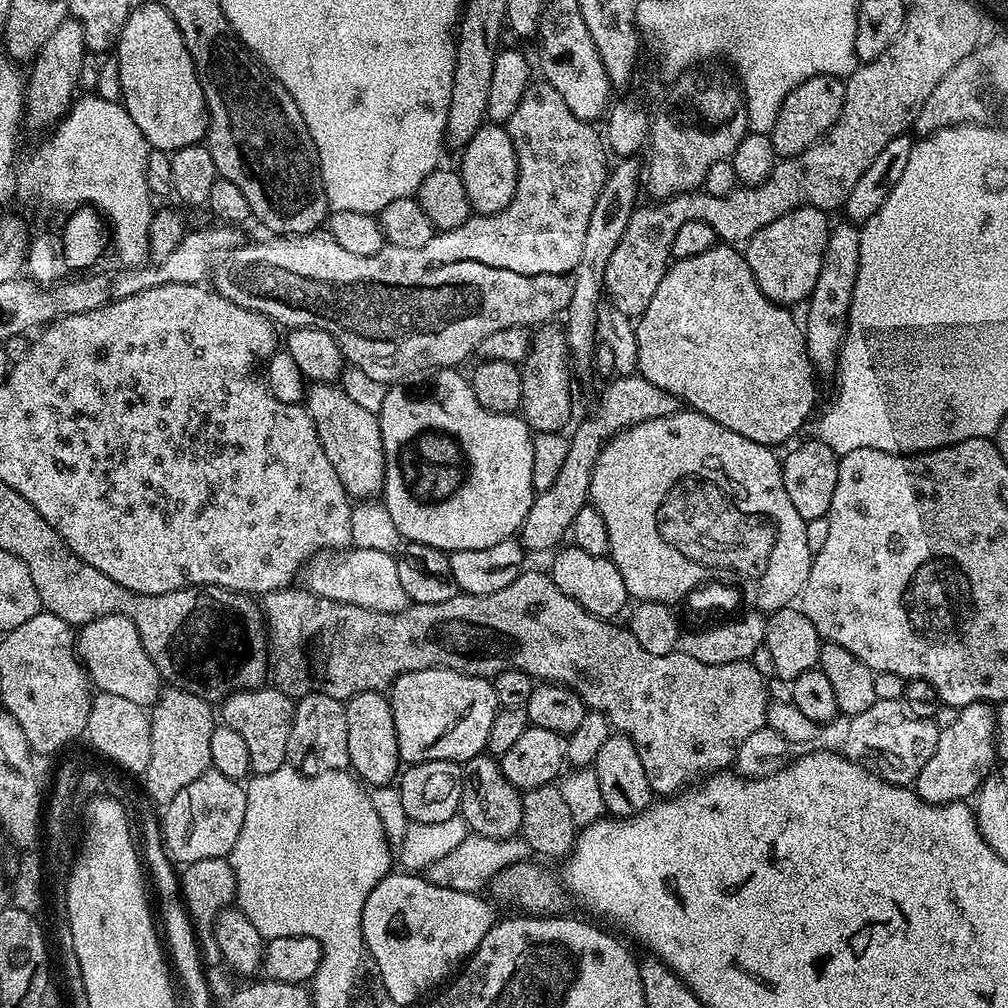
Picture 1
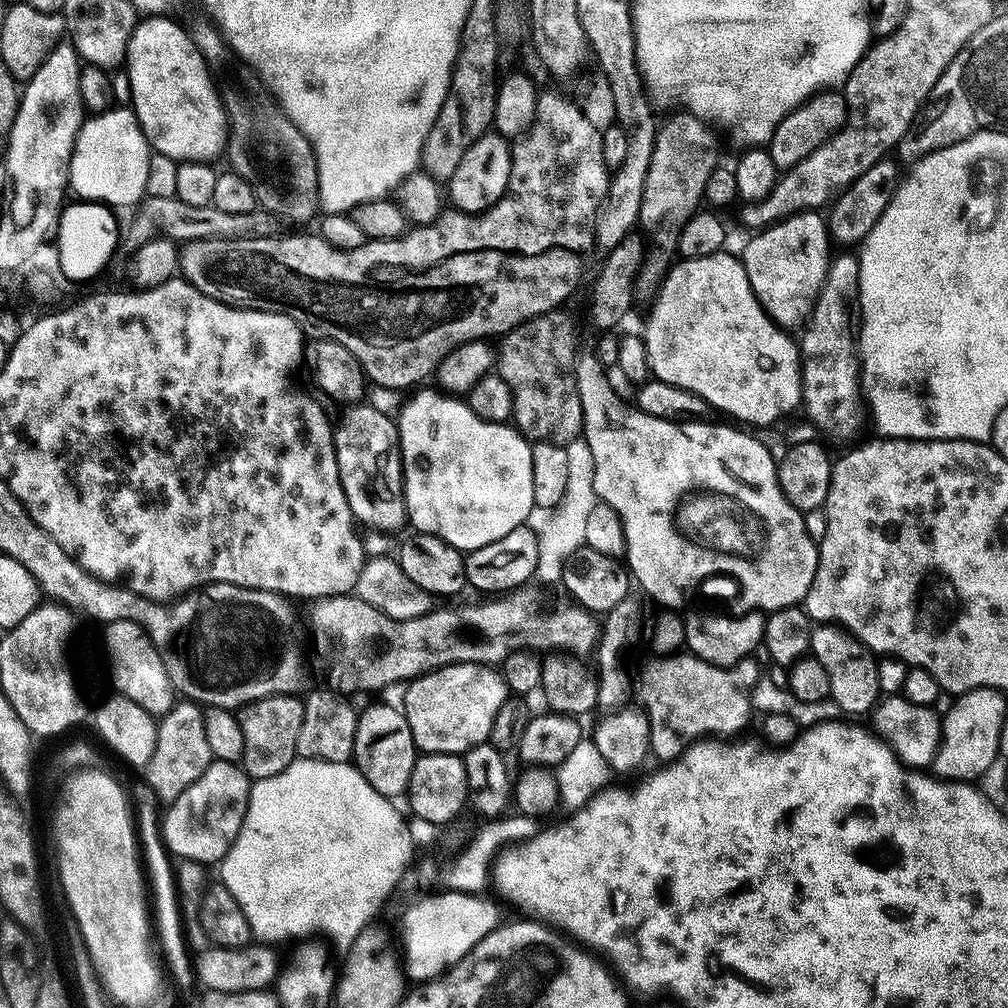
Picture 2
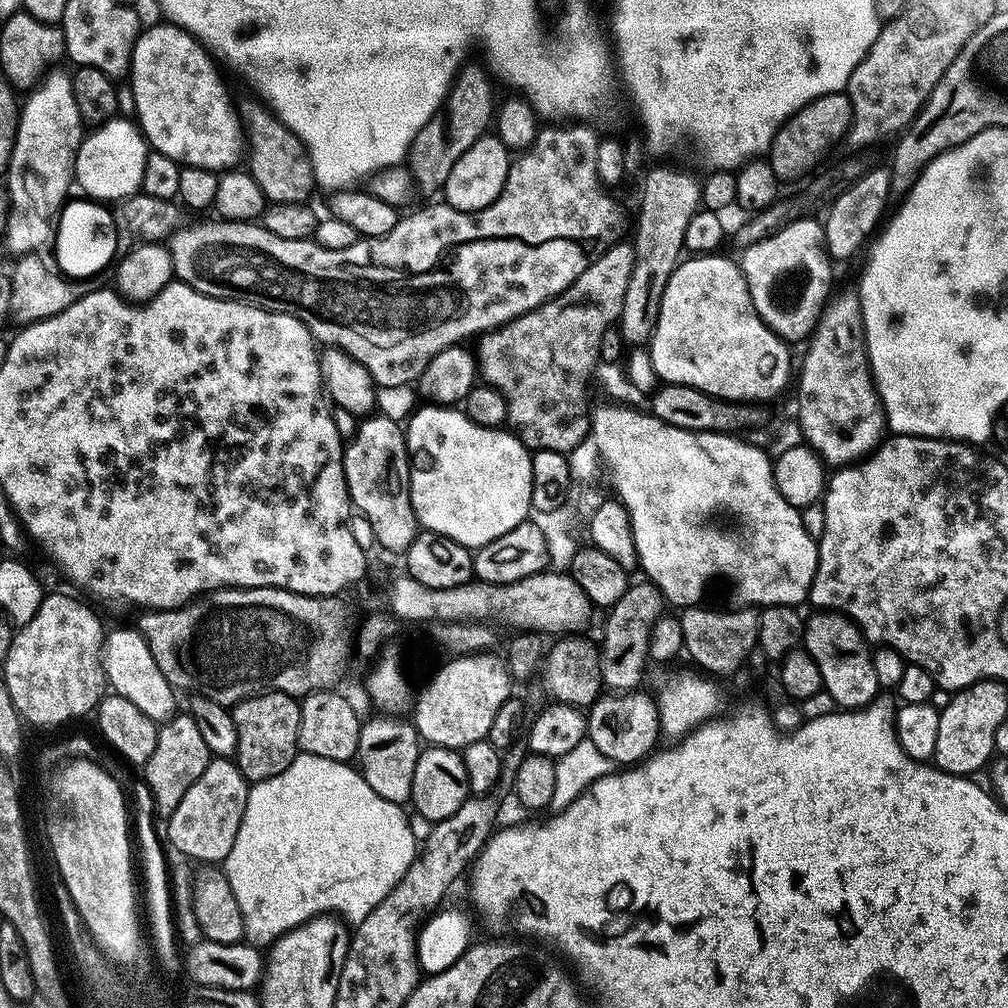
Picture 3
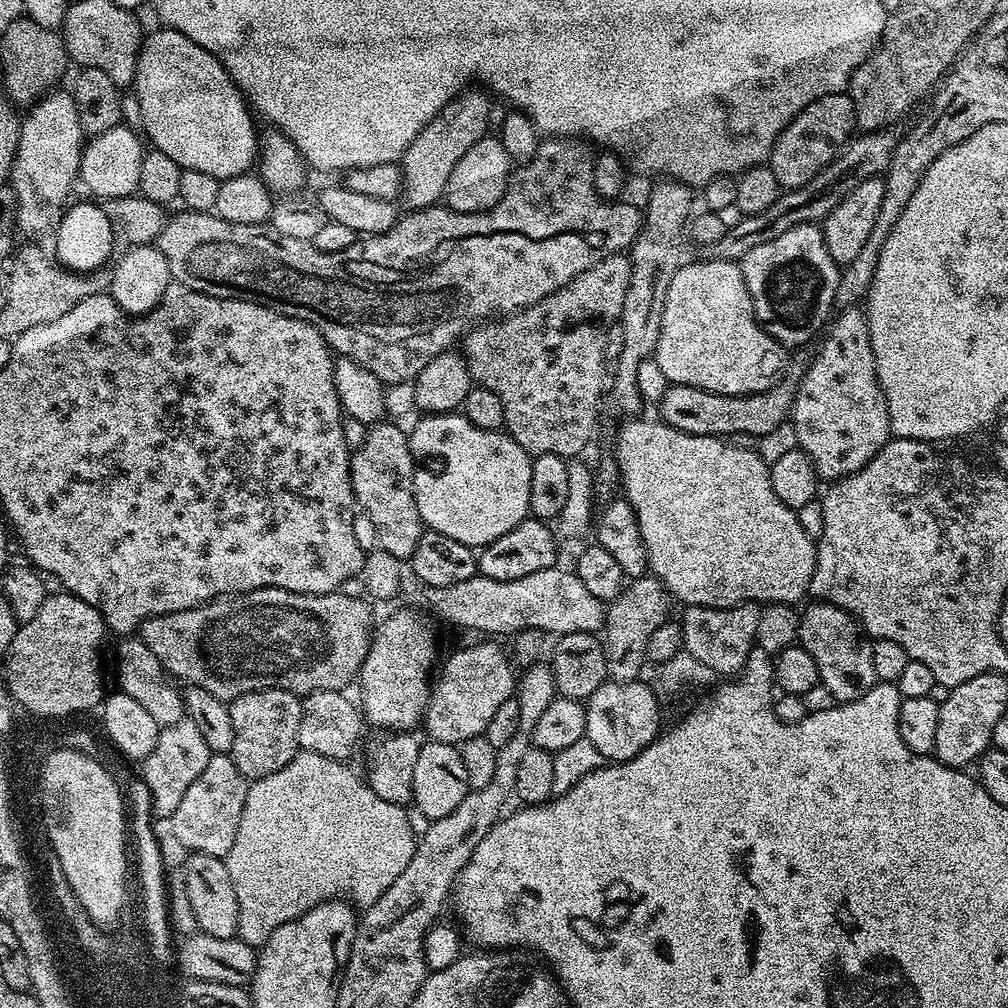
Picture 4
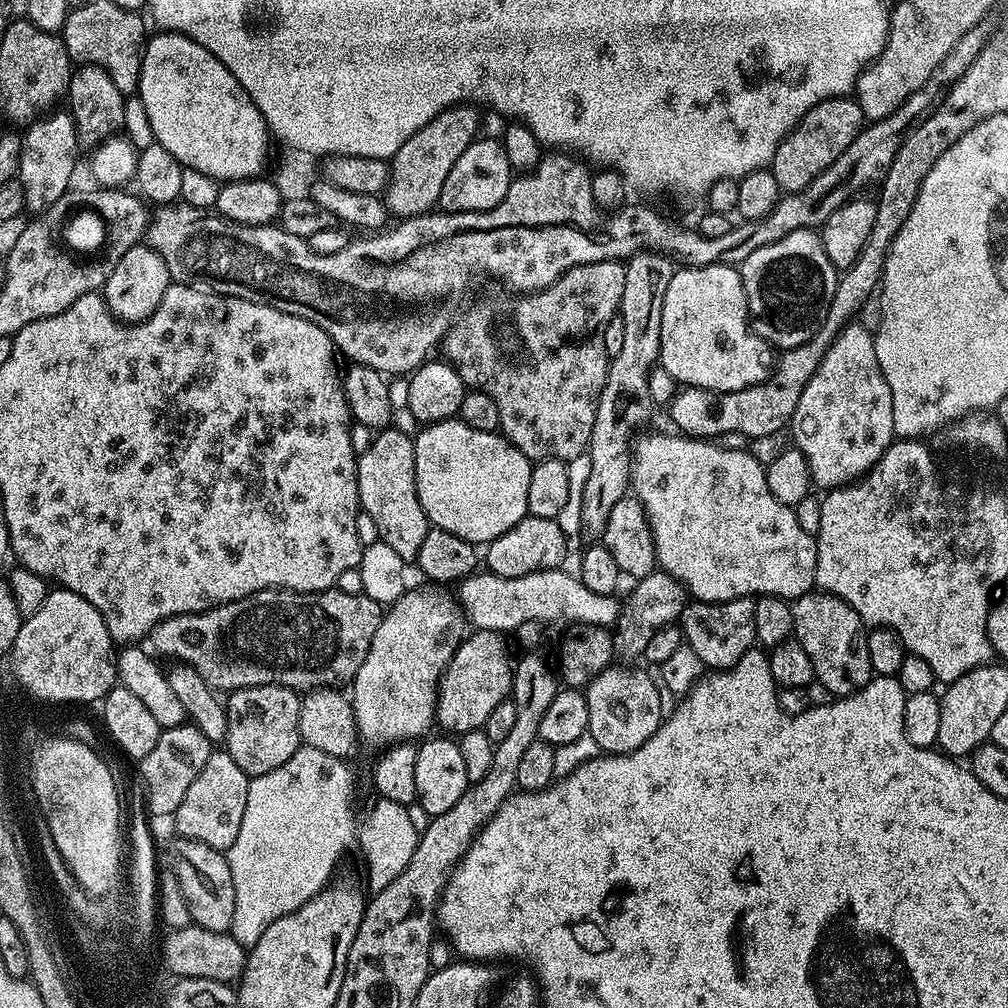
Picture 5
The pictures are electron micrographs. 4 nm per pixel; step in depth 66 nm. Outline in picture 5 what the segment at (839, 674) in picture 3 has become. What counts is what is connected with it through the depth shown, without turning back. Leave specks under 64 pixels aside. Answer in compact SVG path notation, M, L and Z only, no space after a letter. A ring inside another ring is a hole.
M813 590L805 596L796 597L791 601L791 606L794 639L802 646L802 650L806 650L806 655L814 665L816 679L836 698L860 692L874 679L870 654L866 650L868 632L865 622L845 600L829 592Z

